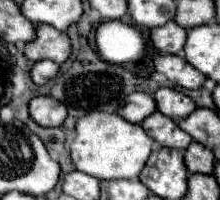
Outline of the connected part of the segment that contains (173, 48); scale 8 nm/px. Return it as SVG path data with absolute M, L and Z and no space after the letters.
M169 21L167 25L149 31L151 45L161 53L181 53L185 45L185 37L187 37L187 29L179 27L175 21Z

